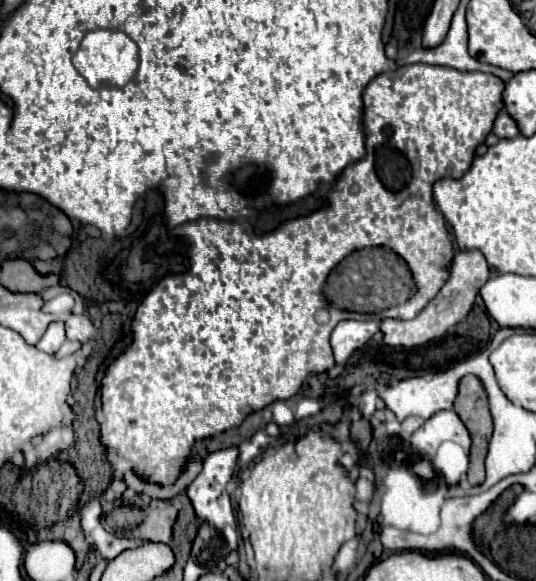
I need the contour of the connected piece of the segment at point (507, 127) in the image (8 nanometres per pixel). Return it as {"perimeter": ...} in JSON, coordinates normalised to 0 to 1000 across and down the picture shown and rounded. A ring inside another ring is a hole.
{"perimeter":[[[933,191],[933,198],[925,201],[922,232],[933,236],[933,239],[959,239],[959,236],[970,232],[970,222],[966,222],[963,208],[944,191]]]}

